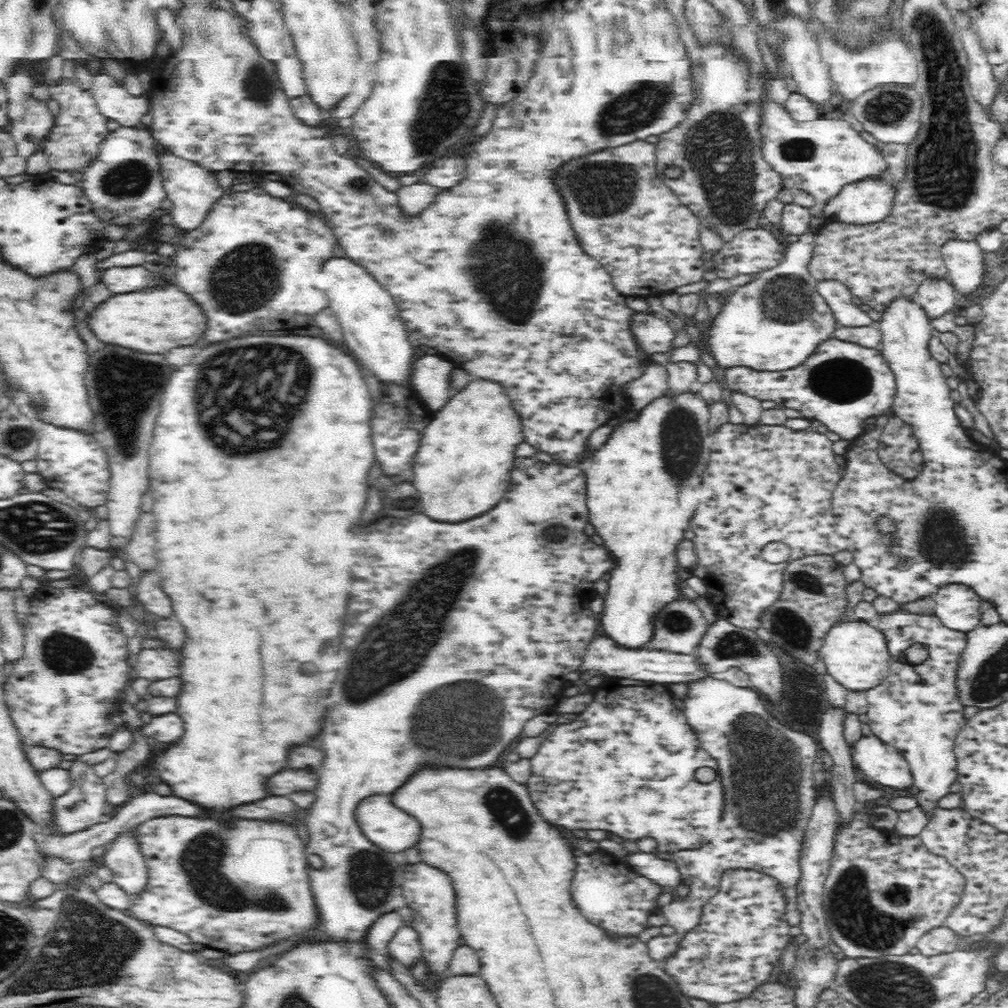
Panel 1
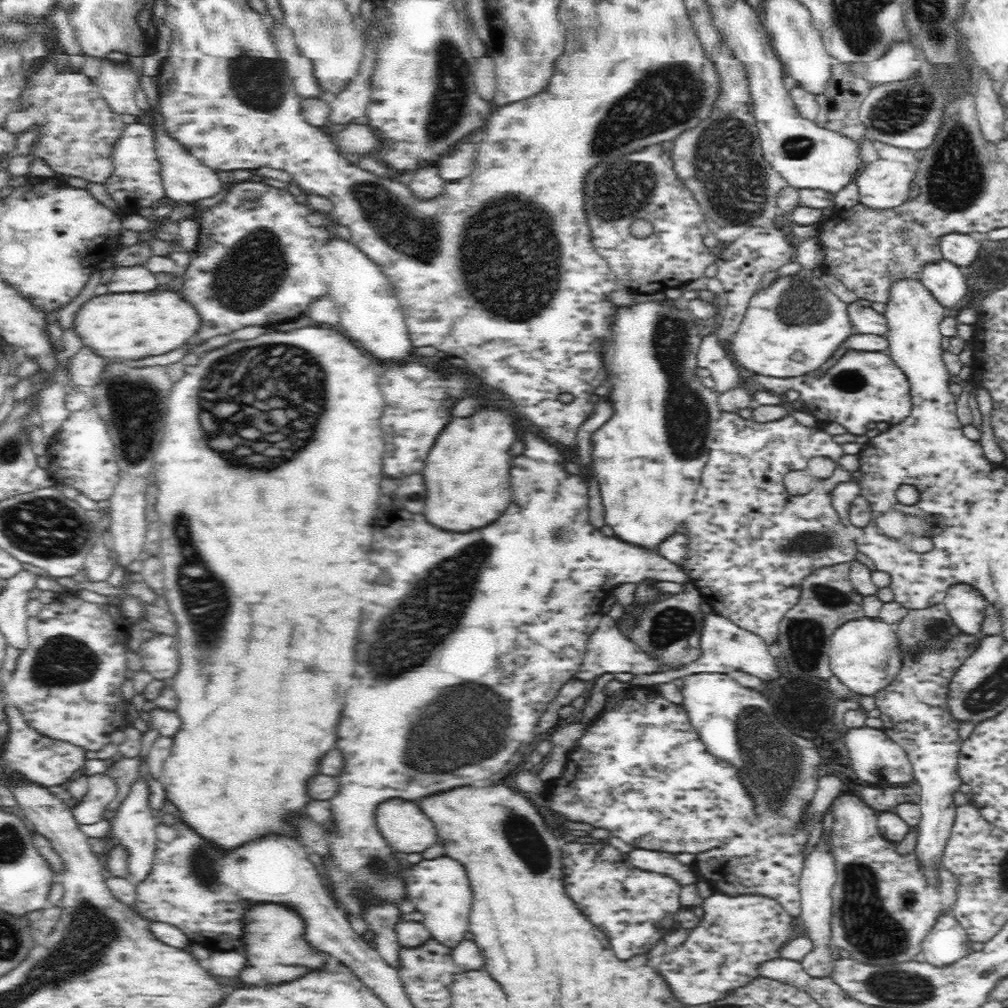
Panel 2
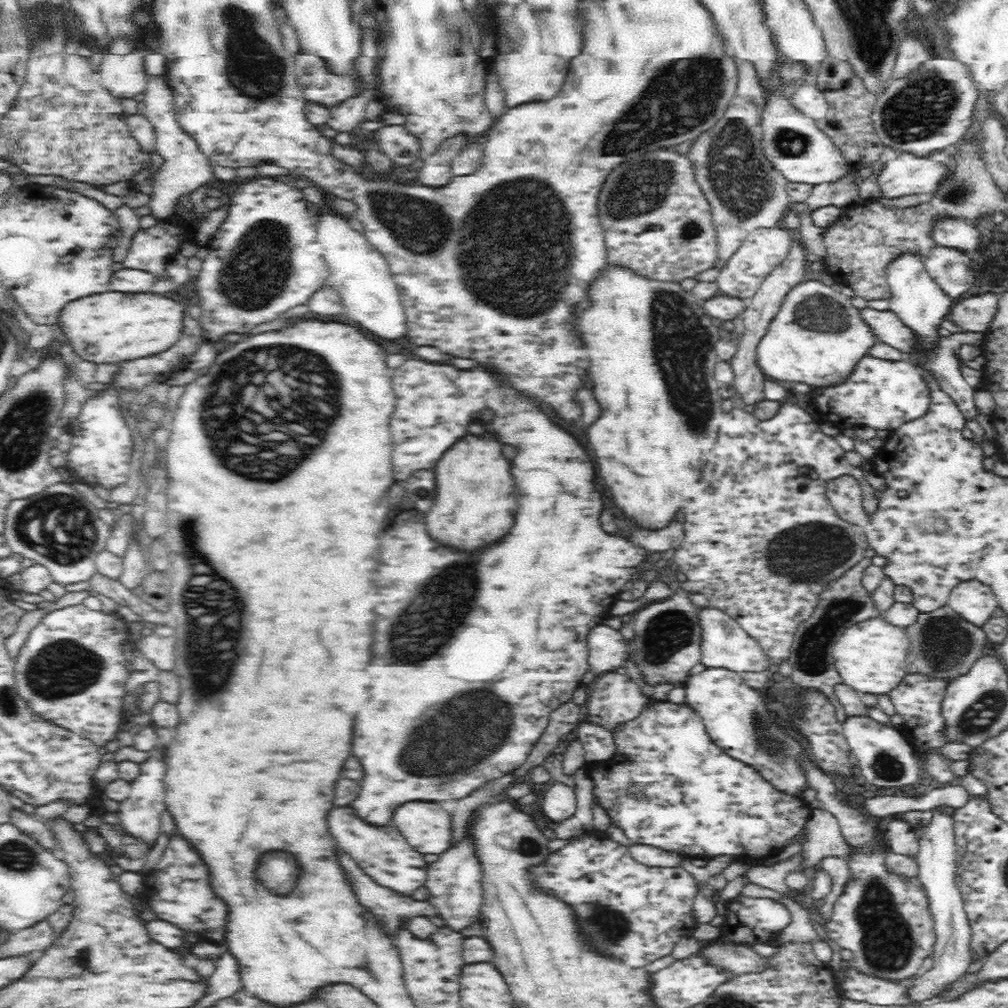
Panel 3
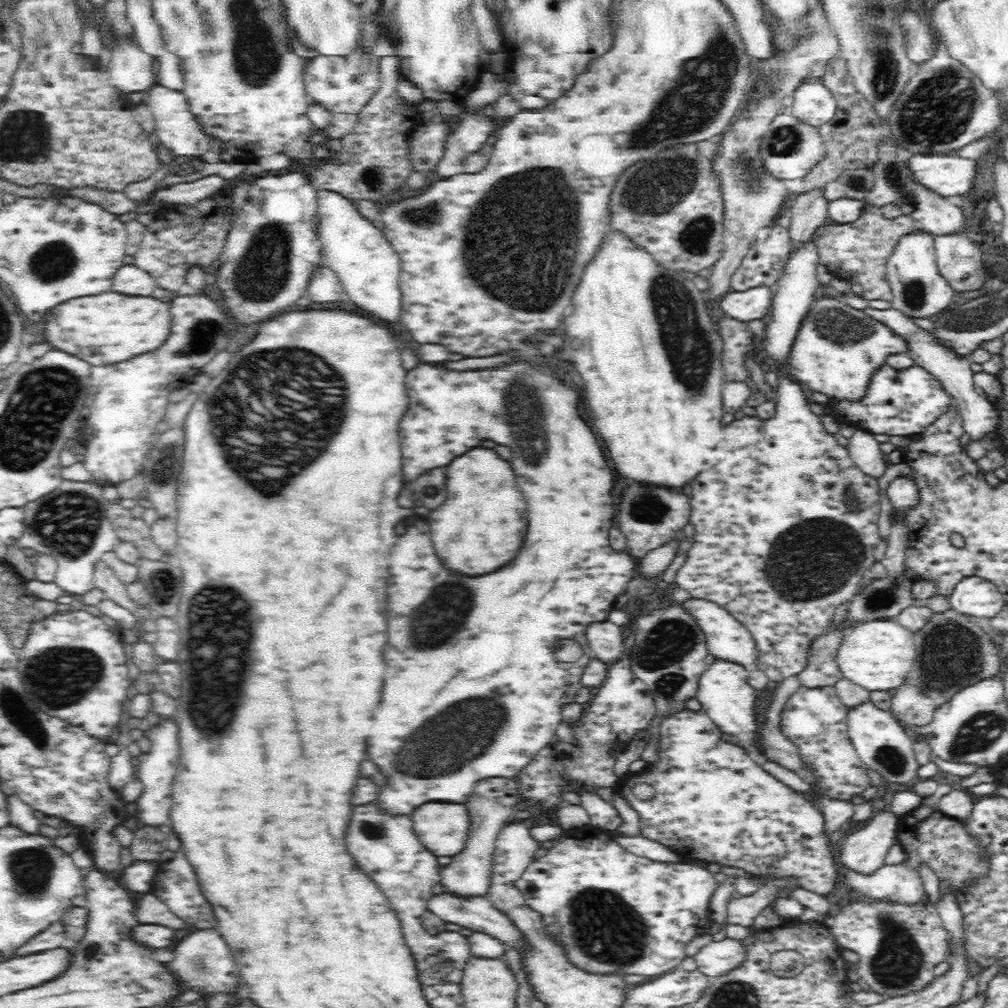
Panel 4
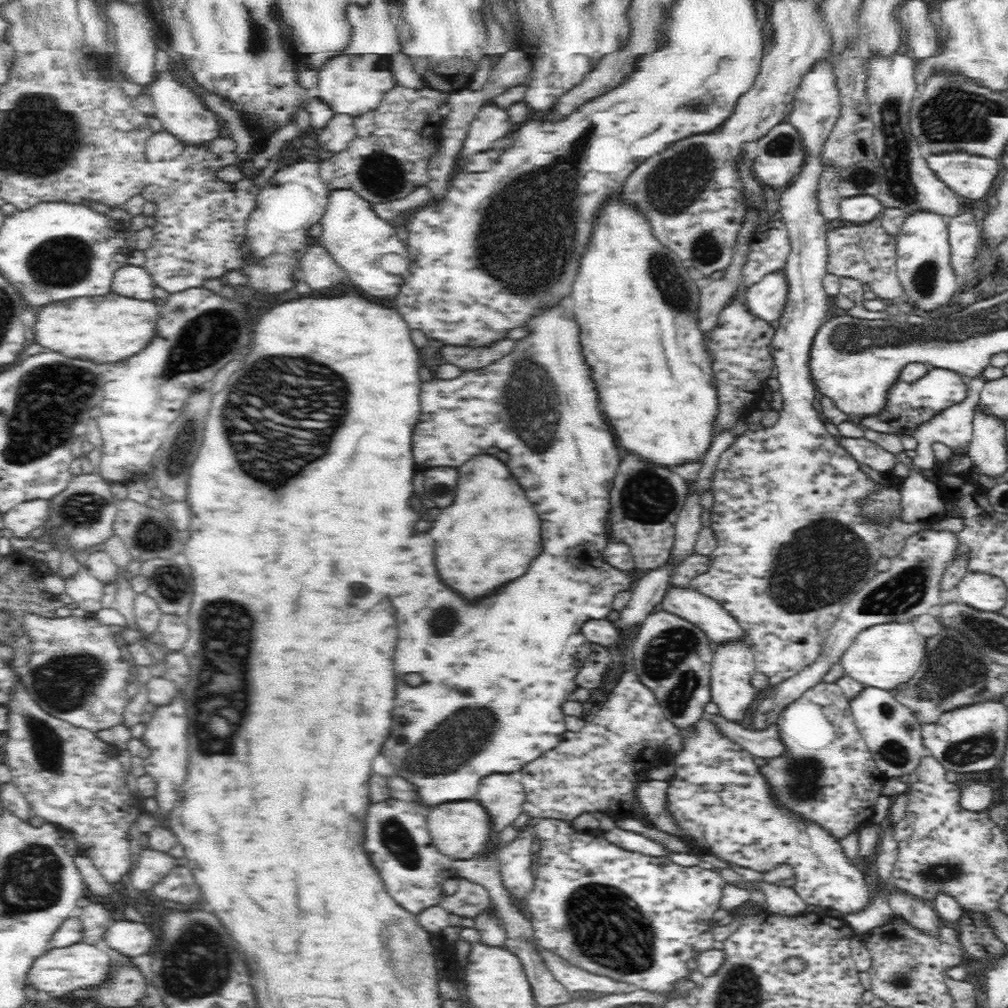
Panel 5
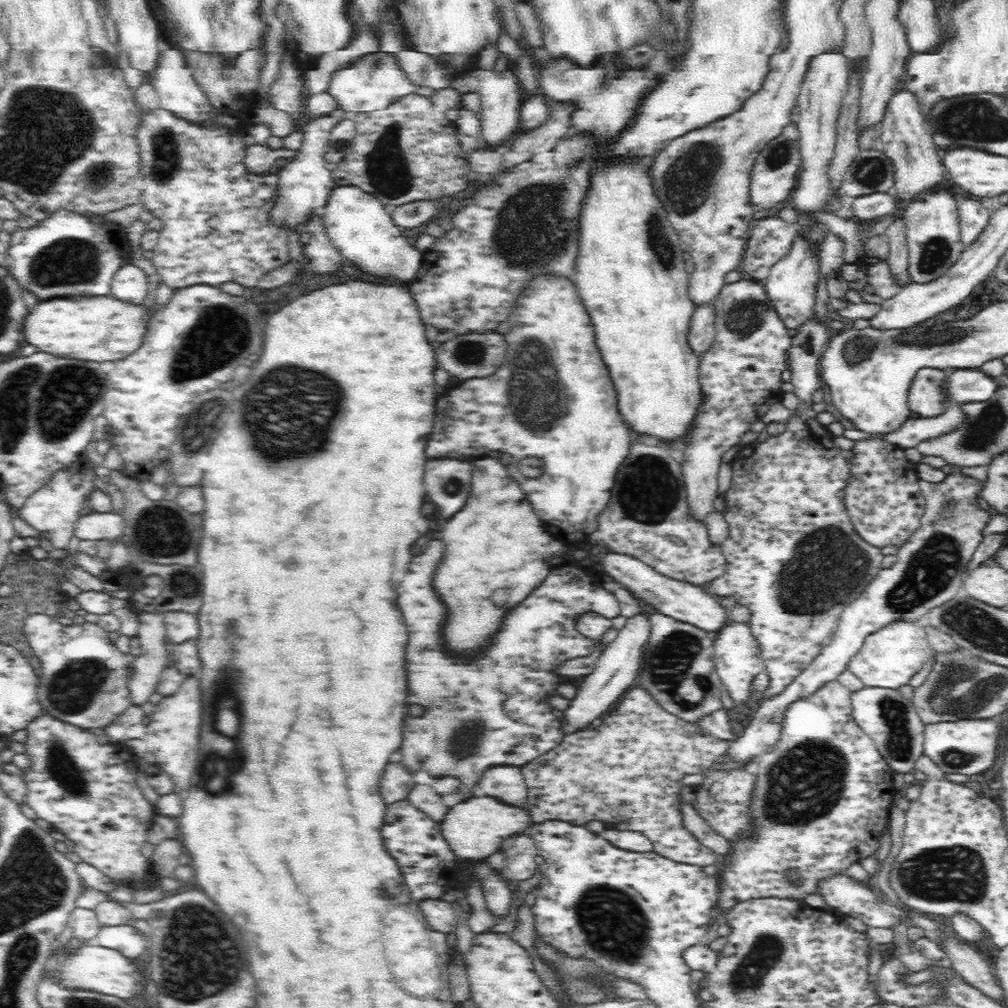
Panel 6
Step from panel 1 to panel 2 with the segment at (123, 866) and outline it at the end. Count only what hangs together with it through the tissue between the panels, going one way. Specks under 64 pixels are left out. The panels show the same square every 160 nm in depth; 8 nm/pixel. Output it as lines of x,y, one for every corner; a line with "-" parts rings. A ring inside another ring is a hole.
140,778
136,783
131,786
128,795
122,800
115,816
111,821
110,834
119,838
119,846
123,849
125,856
125,867
127,868
127,878
132,882
142,882
152,870
152,858
155,852
155,826
154,820
158,820
155,811
148,806
149,801
148,784
144,779

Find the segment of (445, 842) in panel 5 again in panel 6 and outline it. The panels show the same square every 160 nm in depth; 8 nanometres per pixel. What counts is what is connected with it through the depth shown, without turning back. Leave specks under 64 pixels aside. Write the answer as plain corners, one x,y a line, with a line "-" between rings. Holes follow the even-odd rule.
491,796
470,797
466,802
461,800
460,804
448,808
444,820
439,822
442,838
461,863
485,859
498,850
505,838
522,834
530,826
532,823
525,808
502,804

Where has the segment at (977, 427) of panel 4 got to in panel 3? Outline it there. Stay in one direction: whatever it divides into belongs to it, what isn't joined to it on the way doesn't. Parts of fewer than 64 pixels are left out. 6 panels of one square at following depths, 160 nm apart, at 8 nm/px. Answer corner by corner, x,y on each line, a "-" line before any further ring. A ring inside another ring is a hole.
865,307
860,309
859,313
862,320
870,327
872,337
876,341
882,341
900,349
903,354
912,352
912,332
901,324
893,312
-
956,333
942,337
936,350
927,361
927,368
934,373
940,387
956,402
963,412
965,420
975,419
978,409
974,402
974,388
964,380
959,364
960,346
979,346
983,338
982,333

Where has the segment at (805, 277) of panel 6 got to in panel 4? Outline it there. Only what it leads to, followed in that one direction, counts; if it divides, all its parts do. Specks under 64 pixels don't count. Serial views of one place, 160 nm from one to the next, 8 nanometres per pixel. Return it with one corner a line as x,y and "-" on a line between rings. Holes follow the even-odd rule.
754,287
746,291
730,291
720,298
718,308
725,316
748,323
760,318
773,302
770,287

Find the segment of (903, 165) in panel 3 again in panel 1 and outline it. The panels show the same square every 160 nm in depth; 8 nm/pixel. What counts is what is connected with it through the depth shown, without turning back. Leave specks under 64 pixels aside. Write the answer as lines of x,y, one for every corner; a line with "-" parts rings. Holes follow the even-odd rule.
888,175
842,187
822,206
822,218
848,226
866,226
884,220
893,205
891,181

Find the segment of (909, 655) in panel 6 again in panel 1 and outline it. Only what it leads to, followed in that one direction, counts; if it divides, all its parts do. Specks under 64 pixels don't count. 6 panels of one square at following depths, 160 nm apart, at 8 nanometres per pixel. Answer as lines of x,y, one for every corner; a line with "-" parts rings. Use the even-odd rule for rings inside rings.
850,620
834,624
824,635
819,653
827,673
847,690
865,691
875,687
891,671
884,635
866,622

